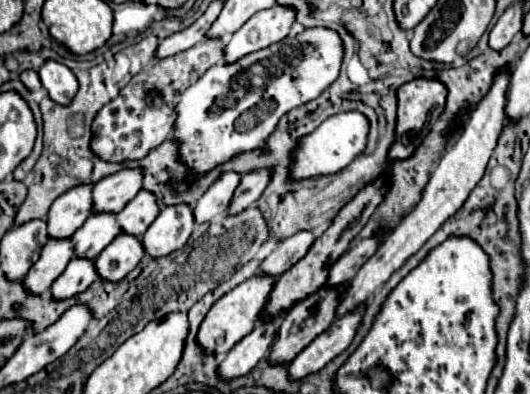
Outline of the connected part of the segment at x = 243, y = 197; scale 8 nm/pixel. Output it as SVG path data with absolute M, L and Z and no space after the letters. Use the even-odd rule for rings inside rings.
M258 170L258 172L244 174L240 178L240 184L234 190L234 196L228 206L228 214L234 216L234 214L240 214L242 210L250 208L262 196L262 190L266 188L268 180L270 180L270 170Z

